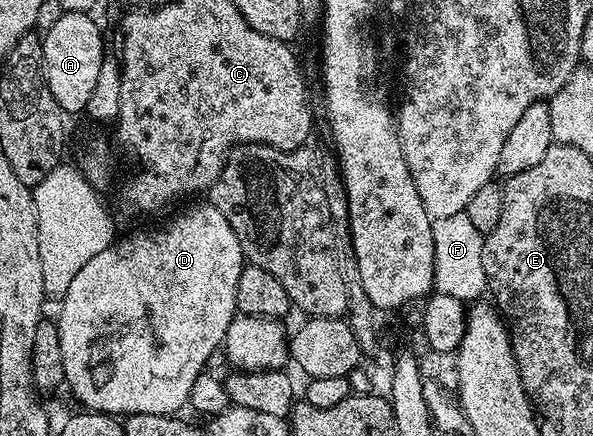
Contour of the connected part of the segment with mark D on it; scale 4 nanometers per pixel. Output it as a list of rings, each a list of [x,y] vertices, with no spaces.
[[[210,202],[204,204],[196,204],[189,210],[185,216],[176,216],[173,220],[168,220],[165,224],[160,224],[157,228],[148,228],[145,232],[136,232],[133,236],[128,236],[117,239],[106,250],[102,250],[102,254],[94,254],[94,258],[90,258],[90,262],[86,262],[86,266],[82,266],[82,270],[78,270],[78,274],[74,278],[74,282],[70,282],[70,290],[64,295],[64,299],[59,301],[58,308],[60,308],[60,320],[55,321],[56,329],[58,330],[58,342],[62,342],[62,366],[64,367],[64,384],[66,388],[76,395],[76,400],[89,412],[106,412],[109,416],[123,418],[126,416],[133,416],[134,414],[158,414],[159,416],[171,416],[179,413],[179,408],[182,409],[187,405],[190,398],[190,386],[194,386],[194,378],[198,378],[198,374],[205,371],[209,367],[208,359],[212,355],[217,355],[218,349],[223,345],[224,335],[230,326],[230,322],[236,319],[238,313],[236,311],[236,286],[238,278],[242,274],[245,266],[245,258],[242,254],[242,246],[238,246],[238,238],[234,234],[234,230],[230,230],[230,222],[226,222],[226,214],[222,214],[222,210],[218,210]]]

